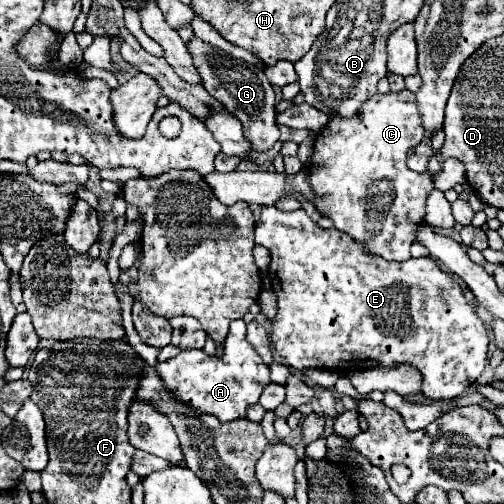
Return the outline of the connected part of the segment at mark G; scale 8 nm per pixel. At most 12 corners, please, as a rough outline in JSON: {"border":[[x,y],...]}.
{"border":[[198,36],[188,48],[208,94],[254,152],[280,140],[274,88],[254,64]]}

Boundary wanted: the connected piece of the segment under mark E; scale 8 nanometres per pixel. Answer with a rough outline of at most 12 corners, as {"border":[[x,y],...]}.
{"border":[[264,206],[276,352],[460,396],[488,330],[432,258]]}

